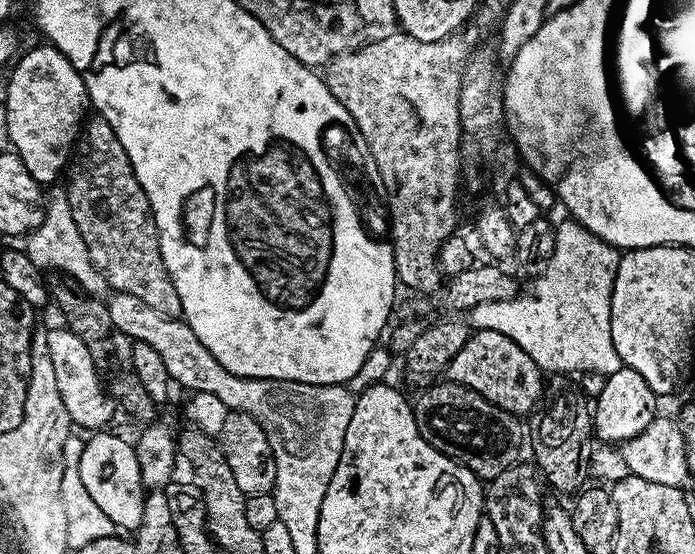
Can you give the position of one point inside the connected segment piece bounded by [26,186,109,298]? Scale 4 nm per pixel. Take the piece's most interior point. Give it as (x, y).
(55, 244)

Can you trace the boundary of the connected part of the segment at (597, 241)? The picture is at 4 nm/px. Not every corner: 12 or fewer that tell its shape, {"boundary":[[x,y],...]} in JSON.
{"boundary":[[575,220],[532,292],[482,302],[545,373],[620,367],[610,302],[621,253]]}

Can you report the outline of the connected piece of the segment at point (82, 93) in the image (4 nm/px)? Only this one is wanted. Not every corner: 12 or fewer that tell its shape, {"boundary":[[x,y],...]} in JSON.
{"boundary":[[44,42],[15,61],[8,138],[40,185],[61,179],[89,103]]}

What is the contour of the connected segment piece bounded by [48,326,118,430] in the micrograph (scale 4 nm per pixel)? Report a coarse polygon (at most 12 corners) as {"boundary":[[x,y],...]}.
{"boundary":[[48,332],[58,394],[73,425],[109,427],[118,408],[86,342]]}

